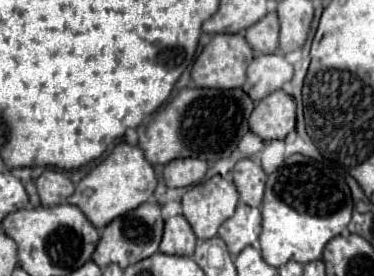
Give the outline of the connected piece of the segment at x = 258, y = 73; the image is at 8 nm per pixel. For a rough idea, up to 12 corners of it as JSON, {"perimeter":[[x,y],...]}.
{"perimeter":[[258,54],[242,90],[254,102],[292,78],[282,54]]}

